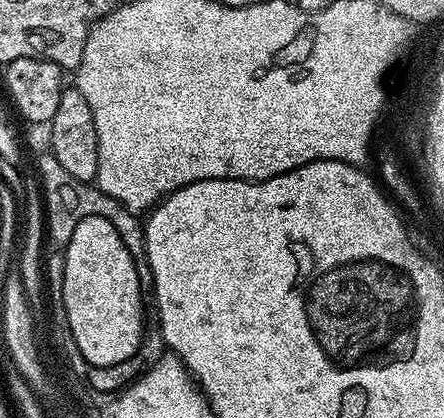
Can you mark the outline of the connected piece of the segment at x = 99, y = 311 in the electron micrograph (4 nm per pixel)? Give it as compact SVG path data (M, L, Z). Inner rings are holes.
M114 218L79 222L79 230L73 231L71 255L65 264L65 288L67 310L71 310L71 326L75 326L74 338L79 338L83 354L91 362L121 364L123 351L123 322L128 328L139 320L139 286L135 286L138 265L131 262L133 250L124 245L121 234L113 229Z

